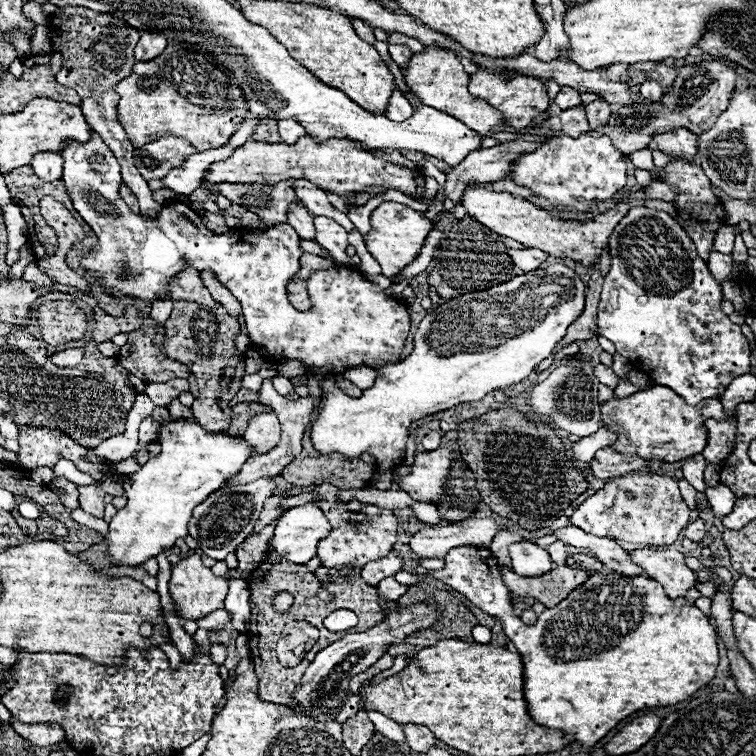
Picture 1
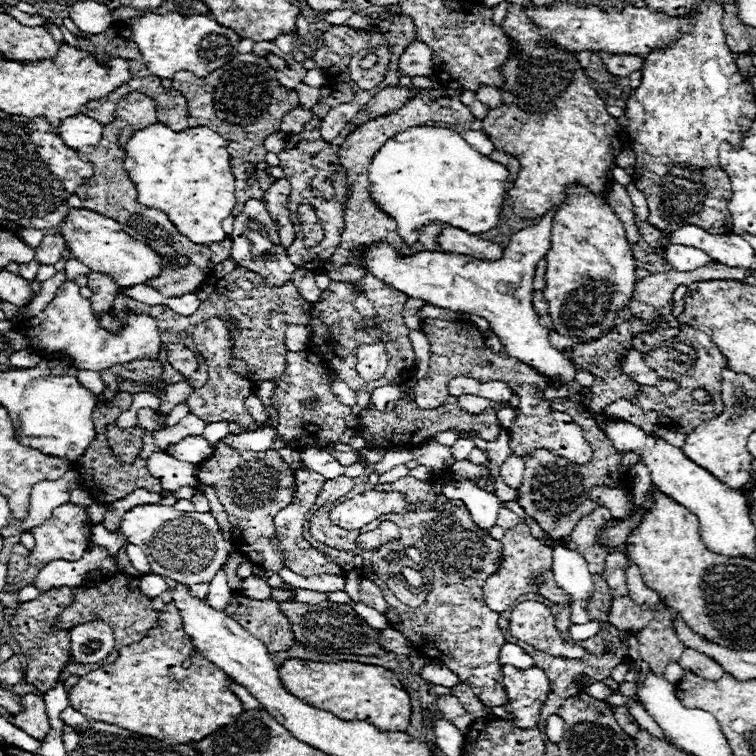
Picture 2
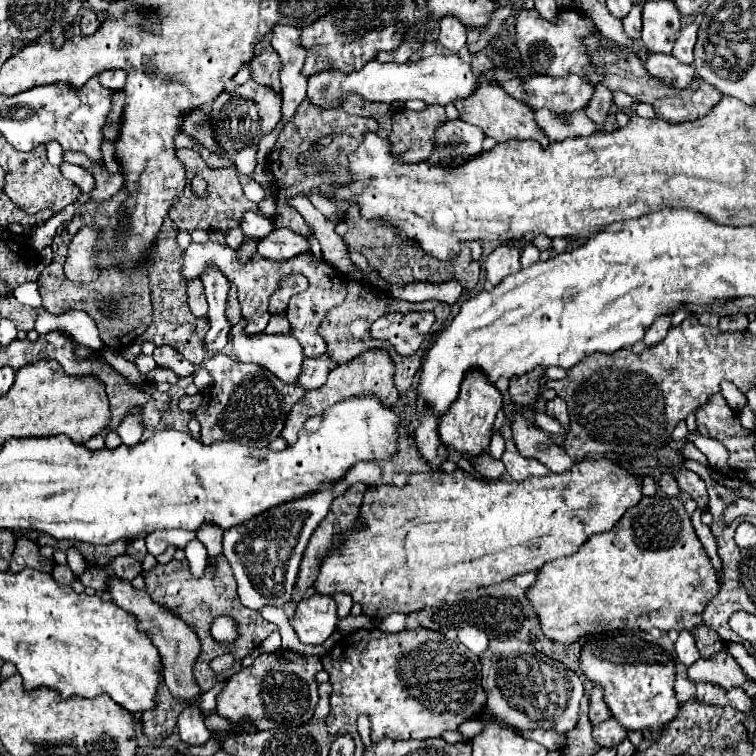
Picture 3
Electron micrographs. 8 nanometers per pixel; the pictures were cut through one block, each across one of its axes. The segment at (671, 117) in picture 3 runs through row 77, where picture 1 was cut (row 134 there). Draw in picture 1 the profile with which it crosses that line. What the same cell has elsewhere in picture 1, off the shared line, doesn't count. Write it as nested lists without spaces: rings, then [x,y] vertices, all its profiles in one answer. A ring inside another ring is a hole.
[[[720,60],[682,66],[678,70],[678,78],[674,80],[672,90],[668,94],[664,94],[660,102],[656,102],[656,104],[650,102],[650,104],[636,106],[636,108],[624,106],[610,116],[606,126],[600,126],[598,130],[590,130],[590,134],[592,136],[600,136],[600,134],[612,136],[614,146],[618,146],[618,150],[622,150],[622,154],[632,154],[636,150],[646,148],[652,142],[654,132],[686,128],[694,134],[700,134],[702,130],[706,130],[706,126],[714,124],[714,118],[718,118],[718,114],[722,114],[722,110],[726,110],[730,94],[736,84],[736,78],[738,78],[736,72]]]

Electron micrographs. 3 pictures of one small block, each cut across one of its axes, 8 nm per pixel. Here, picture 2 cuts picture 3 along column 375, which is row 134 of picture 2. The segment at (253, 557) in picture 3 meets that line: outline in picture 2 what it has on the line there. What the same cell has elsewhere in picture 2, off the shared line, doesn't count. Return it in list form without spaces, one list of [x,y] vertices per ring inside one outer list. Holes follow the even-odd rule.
[[[468,130],[462,134],[462,138],[466,138],[466,142],[470,142],[470,146],[474,146],[478,152],[490,156],[490,152],[494,150],[494,144],[490,142],[490,138],[484,132],[476,132],[476,130]]]

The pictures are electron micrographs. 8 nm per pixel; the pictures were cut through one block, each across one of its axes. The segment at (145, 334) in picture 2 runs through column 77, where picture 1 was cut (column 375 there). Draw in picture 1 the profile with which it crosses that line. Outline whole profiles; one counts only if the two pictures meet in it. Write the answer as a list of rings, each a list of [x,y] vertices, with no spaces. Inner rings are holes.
[[[92,134],[92,140],[90,142],[70,142],[66,144],[66,148],[62,150],[62,156],[64,156],[64,174],[62,174],[62,180],[64,180],[64,186],[74,202],[74,208],[78,210],[78,214],[92,226],[92,230],[96,232],[98,236],[98,246],[92,248],[90,252],[86,252],[80,260],[80,266],[92,276],[96,278],[102,286],[106,286],[112,294],[120,294],[120,296],[130,296],[130,298],[138,298],[142,300],[144,304],[152,304],[154,300],[158,300],[158,296],[166,296],[170,298],[170,280],[180,272],[184,270],[186,266],[194,266],[198,272],[204,272],[204,270],[212,270],[214,276],[240,300],[242,308],[244,308],[244,314],[246,314],[246,330],[248,330],[248,336],[250,336],[250,342],[252,346],[264,356],[264,358],[270,358],[270,360],[278,360],[278,362],[284,362],[284,360],[300,360],[304,366],[308,368],[322,368],[322,370],[332,370],[336,368],[336,372],[340,374],[342,370],[350,370],[350,366],[370,366],[370,368],[378,368],[382,366],[382,362],[396,362],[400,358],[400,350],[404,346],[404,340],[408,336],[408,330],[410,330],[410,316],[408,316],[408,310],[404,304],[400,304],[398,300],[390,298],[382,288],[378,288],[376,284],[364,280],[364,276],[354,270],[354,268],[340,268],[340,266],[334,266],[332,270],[320,270],[316,274],[312,274],[308,278],[308,292],[310,292],[310,298],[314,302],[314,306],[308,310],[308,312],[300,312],[296,310],[290,302],[288,302],[288,296],[286,296],[286,284],[300,272],[300,256],[302,256],[302,250],[300,250],[300,238],[298,234],[286,224],[286,226],[274,226],[274,228],[268,228],[264,232],[248,232],[248,230],[228,230],[224,234],[216,234],[212,230],[208,230],[200,218],[200,214],[196,214],[190,206],[182,204],[182,202],[170,202],[164,206],[164,210],[160,212],[160,218],[146,218],[146,216],[136,216],[126,204],[124,200],[120,200],[118,196],[118,188],[122,184],[122,176],[120,176],[120,164],[116,162],[114,154],[108,150],[108,146],[102,142],[102,138],[98,134]],[[128,268],[128,280],[118,280],[118,274],[122,274],[122,270]]]

